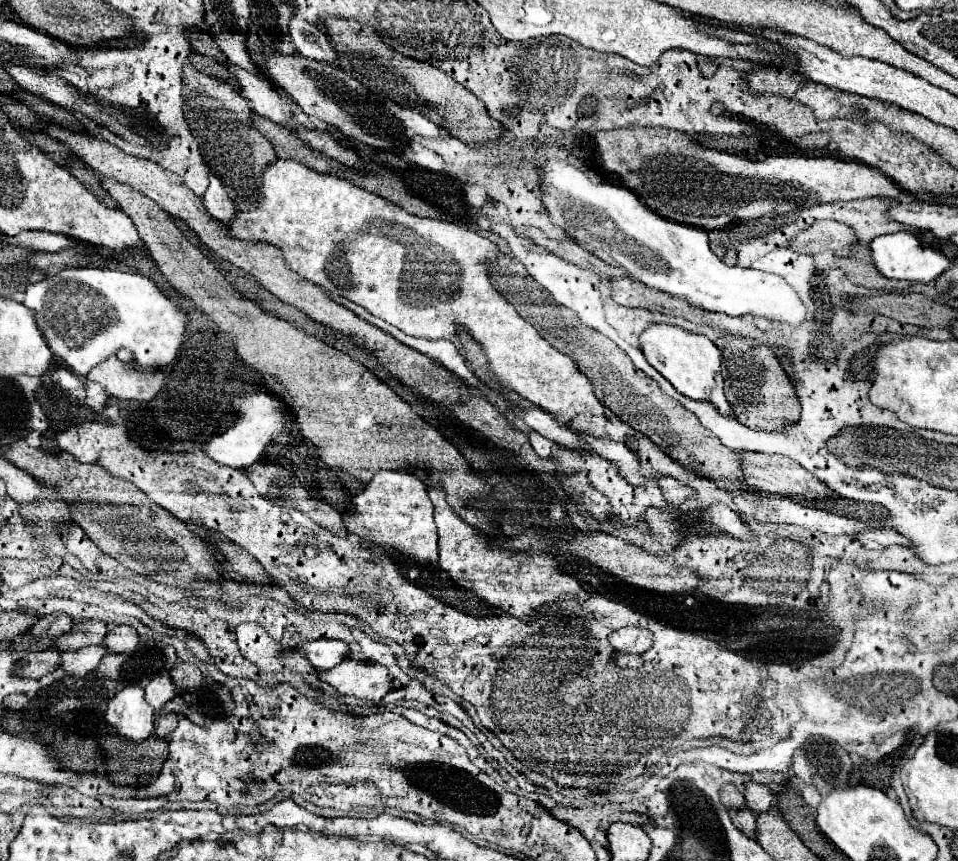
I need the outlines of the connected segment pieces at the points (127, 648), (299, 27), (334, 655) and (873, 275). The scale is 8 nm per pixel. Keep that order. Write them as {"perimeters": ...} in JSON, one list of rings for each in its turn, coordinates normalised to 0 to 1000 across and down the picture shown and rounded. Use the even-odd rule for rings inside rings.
{"perimeters":[[[[114,727],[112,739],[110,739],[110,755],[116,760],[137,760],[145,748],[143,734],[137,727]]],[[[306,19],[302,26],[302,39],[312,63],[318,63],[320,67],[331,72],[343,72],[343,74],[354,72],[350,58],[343,51],[343,44],[331,28]]],[[[329,743],[308,750],[304,757],[320,762],[329,778],[343,778],[362,764],[362,748],[356,743]]],[[[895,286],[890,297],[876,302],[876,309],[886,318],[886,325],[890,330],[897,330],[903,334],[915,334],[915,337],[926,334],[926,337],[938,337],[938,339],[947,339],[951,334],[951,328],[924,323],[915,314],[915,309],[911,309],[909,290],[905,286]]]]}

